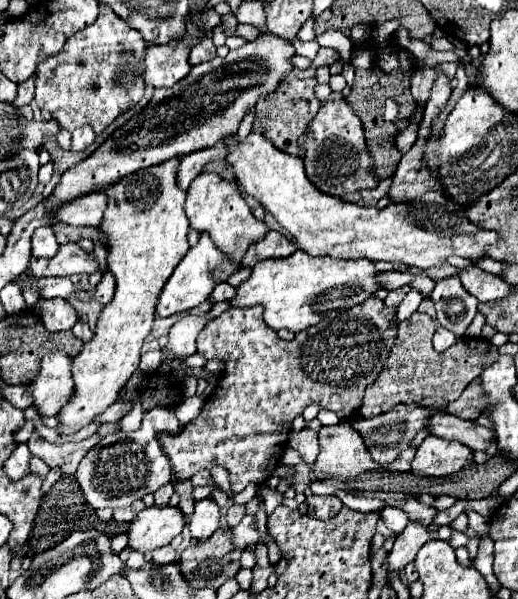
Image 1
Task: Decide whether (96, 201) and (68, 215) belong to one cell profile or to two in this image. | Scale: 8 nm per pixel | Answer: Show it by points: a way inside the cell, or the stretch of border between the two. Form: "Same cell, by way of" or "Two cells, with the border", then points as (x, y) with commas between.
Same cell, by way of (81, 208)

